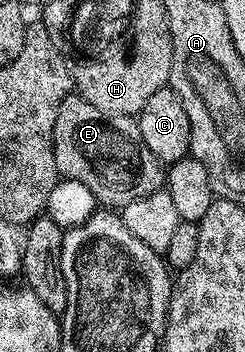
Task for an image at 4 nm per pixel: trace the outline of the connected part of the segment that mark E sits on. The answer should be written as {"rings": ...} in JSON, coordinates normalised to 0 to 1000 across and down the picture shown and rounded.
{"rings":[[[314,270],[265,276],[245,293],[220,364],[220,438],[241,494],[343,520],[392,571],[433,588],[518,582],[649,545],[669,526],[669,472],[604,429],[559,341],[424,327],[424,315],[392,315],[376,293]]]}

